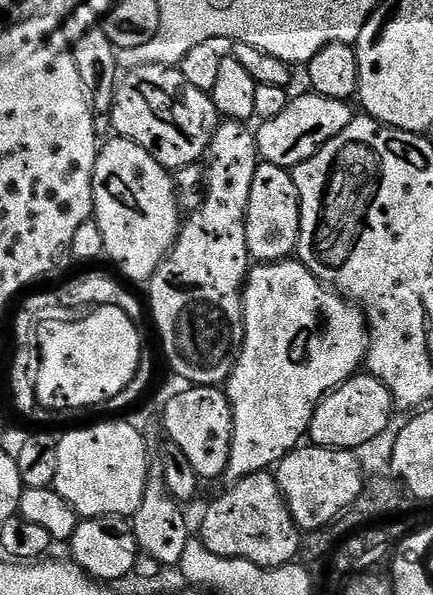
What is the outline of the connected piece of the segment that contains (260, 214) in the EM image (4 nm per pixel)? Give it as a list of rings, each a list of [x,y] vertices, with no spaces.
[[[269,170],[268,180],[257,182],[248,206],[246,237],[248,253],[260,263],[280,263],[297,254],[300,246],[300,187],[291,174]]]

